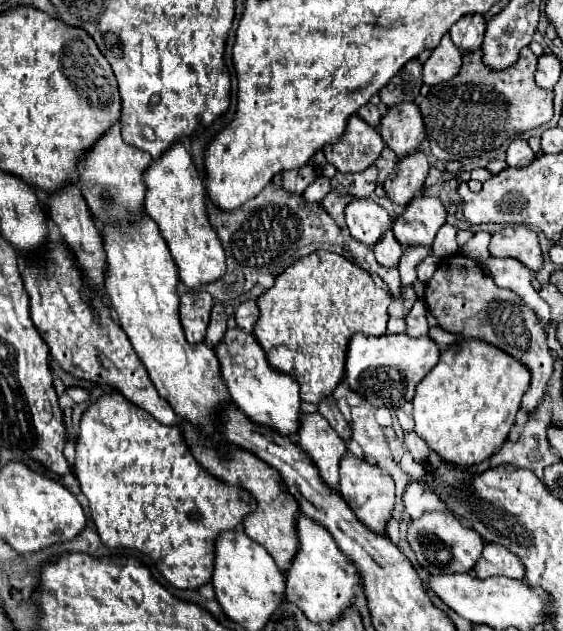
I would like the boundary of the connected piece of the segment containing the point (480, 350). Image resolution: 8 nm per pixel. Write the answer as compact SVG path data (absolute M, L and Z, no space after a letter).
M467 339L459 345L451 345L417 385L413 399L415 433L443 461L459 467L477 465L505 443L515 423L521 397L529 389L529 381L531 375L527 367L521 367L517 359L497 351L497 347L489 347L489 343Z

